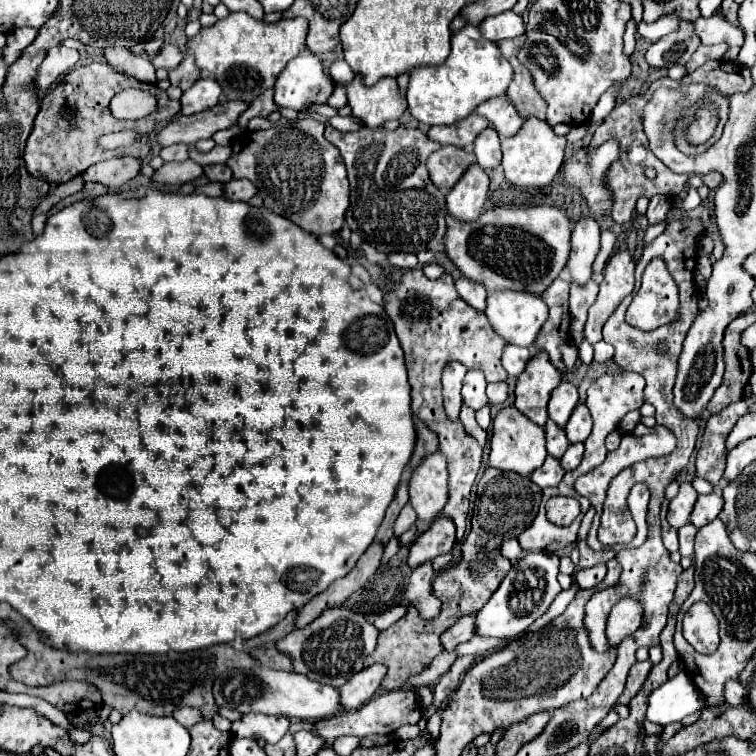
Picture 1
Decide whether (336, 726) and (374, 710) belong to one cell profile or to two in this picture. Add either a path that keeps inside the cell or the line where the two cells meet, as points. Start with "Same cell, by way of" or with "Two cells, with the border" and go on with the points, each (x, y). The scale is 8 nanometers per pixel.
Same cell, by way of (355, 717)

